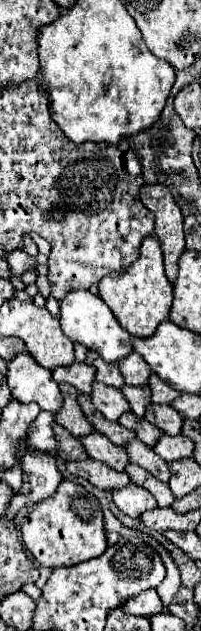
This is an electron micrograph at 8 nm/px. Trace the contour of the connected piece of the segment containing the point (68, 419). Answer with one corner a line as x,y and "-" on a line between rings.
62,384
60,390
64,394
64,406
56,414
56,422
60,426
68,428
78,438
90,434
94,430
94,426
86,420
86,416
82,416
82,410
78,408
78,392
76,392
76,388
72,388
70,384

